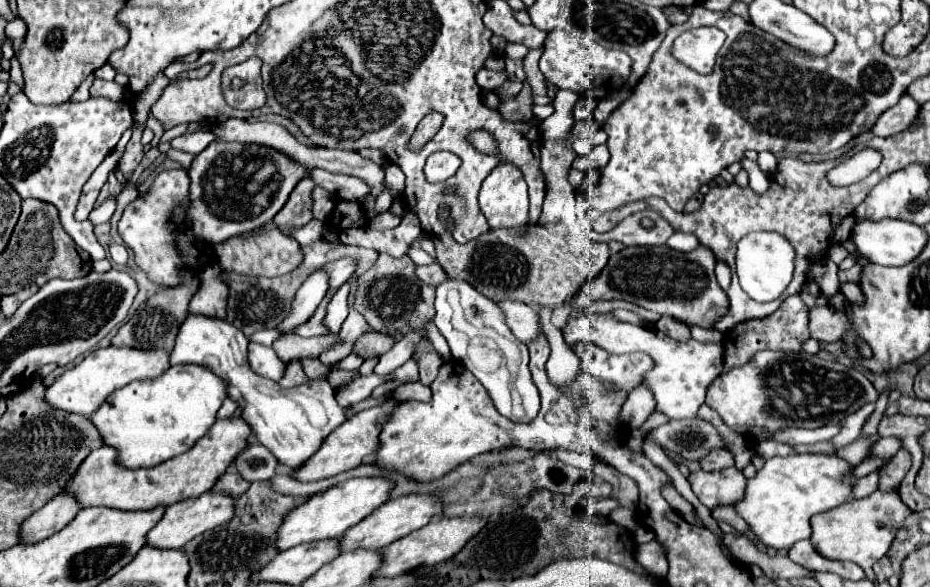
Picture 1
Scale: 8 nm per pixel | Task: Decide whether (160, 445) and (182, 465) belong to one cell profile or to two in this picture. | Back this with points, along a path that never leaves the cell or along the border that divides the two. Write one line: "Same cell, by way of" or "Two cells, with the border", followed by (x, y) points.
Two cells, with the border (103, 444), (116, 450), (117, 466), (129, 470), (155, 467), (172, 457), (177, 457), (188, 451), (200, 437), (203, 437), (212, 428), (217, 419)

